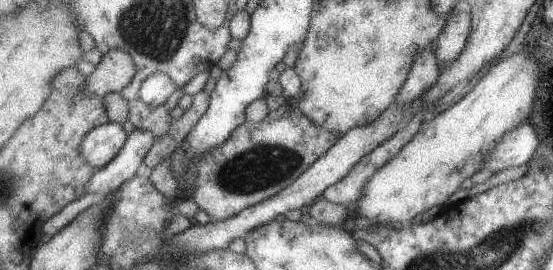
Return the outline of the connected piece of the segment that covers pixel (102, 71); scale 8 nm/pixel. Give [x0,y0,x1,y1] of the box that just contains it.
[87,50,138,99]

